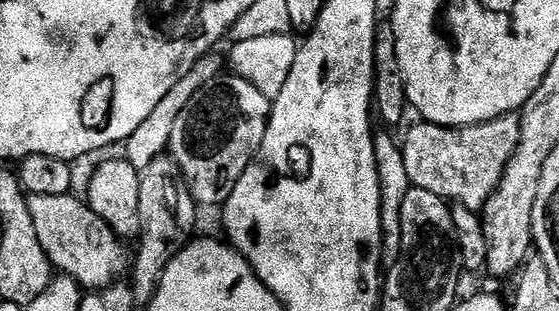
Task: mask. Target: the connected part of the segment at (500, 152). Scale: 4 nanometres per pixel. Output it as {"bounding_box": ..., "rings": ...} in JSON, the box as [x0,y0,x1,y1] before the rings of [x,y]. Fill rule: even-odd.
{"bounding_box":[401,113,519,212],"rings":[[[511,113],[488,123],[470,124],[467,127],[437,127],[435,124],[419,122],[416,128],[408,130],[407,137],[402,137],[401,147],[405,158],[405,170],[409,173],[414,187],[429,190],[448,202],[463,204],[477,212],[487,204],[488,198],[495,192],[504,174],[504,168],[519,142],[519,116]]]}

